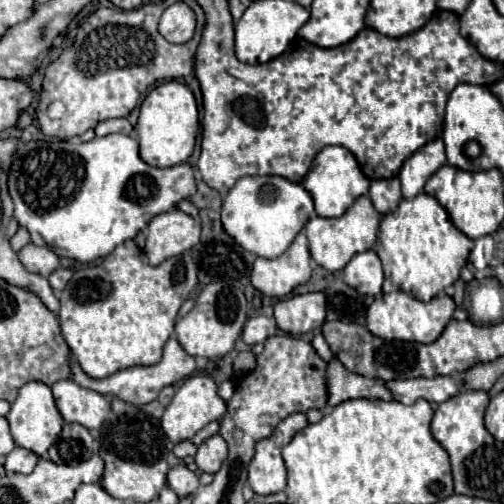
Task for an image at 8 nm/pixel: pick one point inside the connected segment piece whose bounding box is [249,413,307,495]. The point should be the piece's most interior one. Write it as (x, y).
(267, 475)

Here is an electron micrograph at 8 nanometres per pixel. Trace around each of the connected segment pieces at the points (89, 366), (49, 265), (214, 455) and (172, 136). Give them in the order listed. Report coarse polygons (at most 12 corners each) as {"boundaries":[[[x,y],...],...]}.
{"boundaries":[[[133,239],[73,273],[59,323],[81,369],[157,365],[197,287]],[[25,245],[19,259],[27,271],[49,277],[59,257],[45,245]],[[213,435],[197,447],[195,463],[217,473],[227,457],[227,443]],[[179,81],[157,85],[141,103],[141,159],[185,163],[199,111]]]}

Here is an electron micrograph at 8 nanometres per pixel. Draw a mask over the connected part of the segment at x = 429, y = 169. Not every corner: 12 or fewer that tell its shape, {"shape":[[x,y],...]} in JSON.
{"shape":[[433,139],[399,173],[403,197],[421,193],[447,161],[445,145]]}

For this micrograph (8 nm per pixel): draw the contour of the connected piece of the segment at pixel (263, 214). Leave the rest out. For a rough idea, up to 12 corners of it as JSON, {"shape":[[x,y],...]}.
{"shape":[[243,177],[221,207],[225,231],[279,257],[313,199],[285,177]]}

